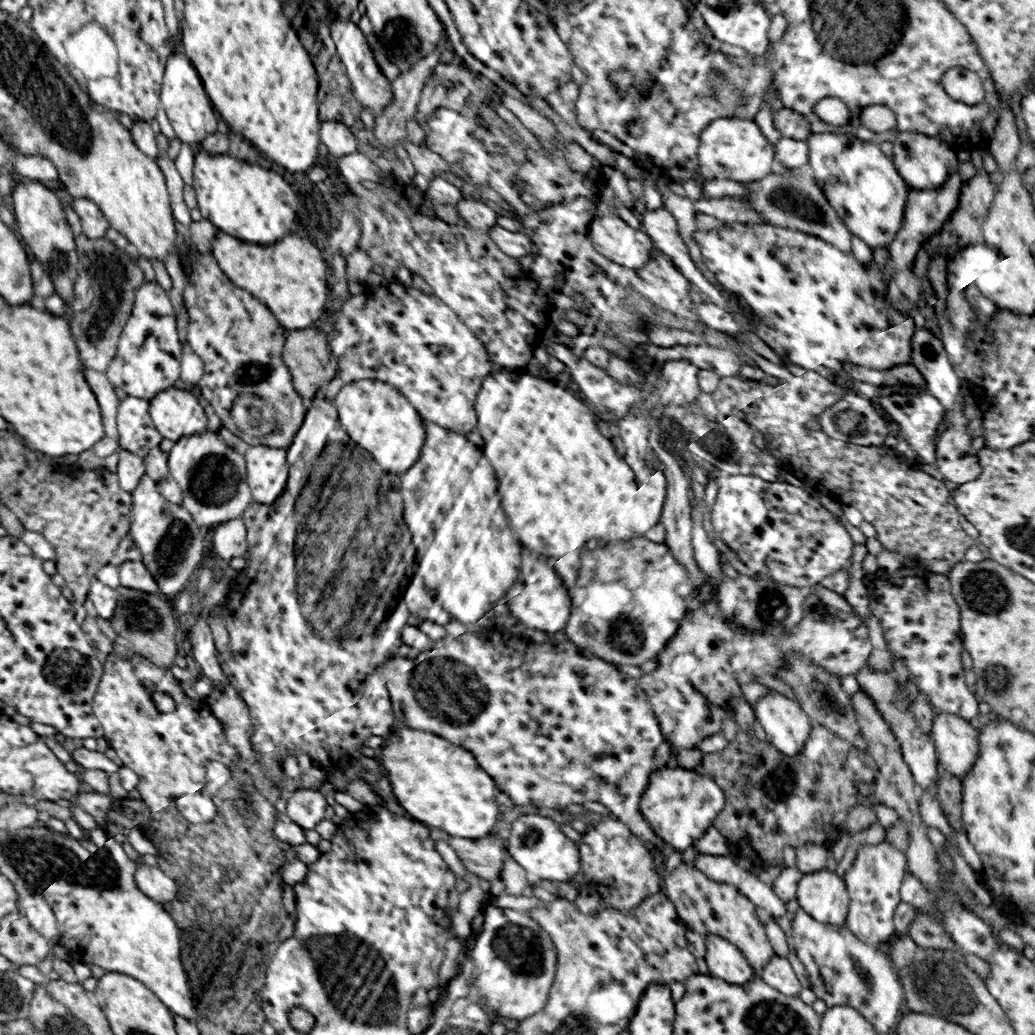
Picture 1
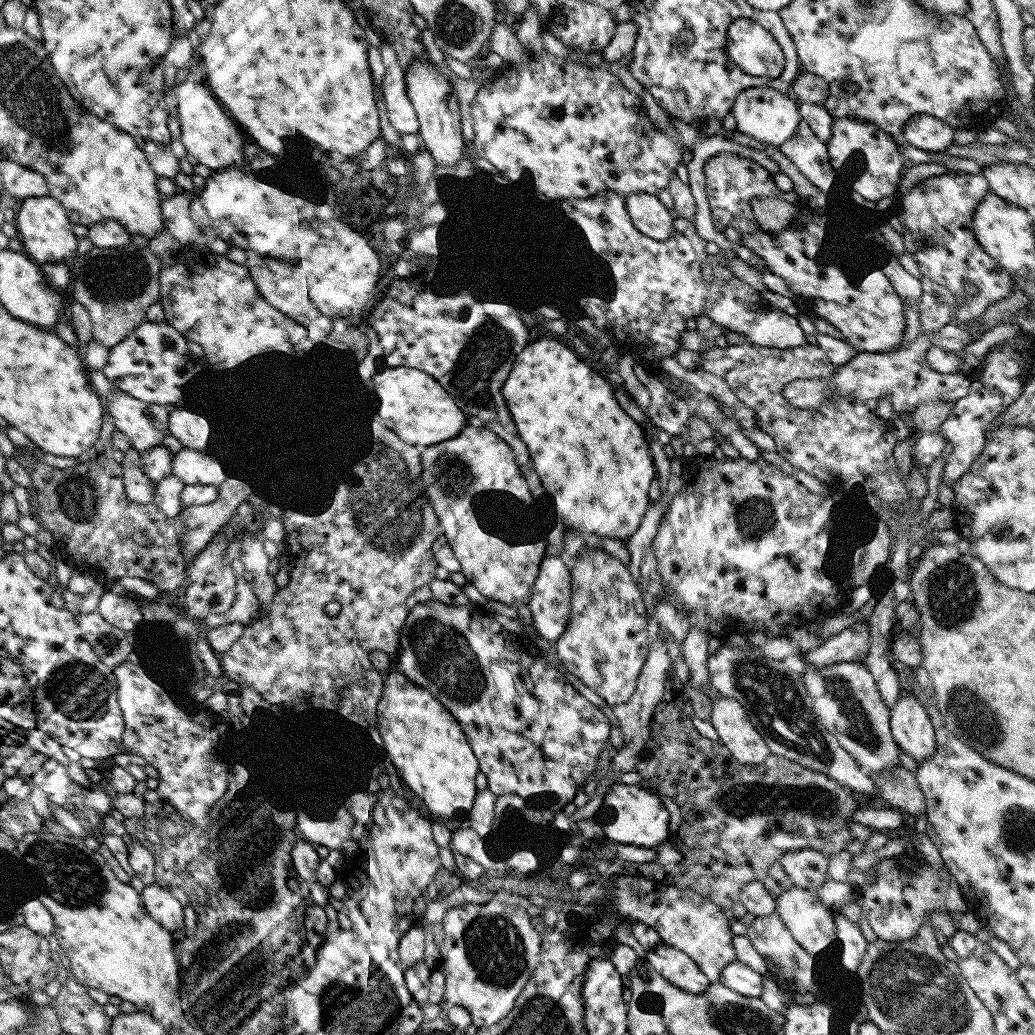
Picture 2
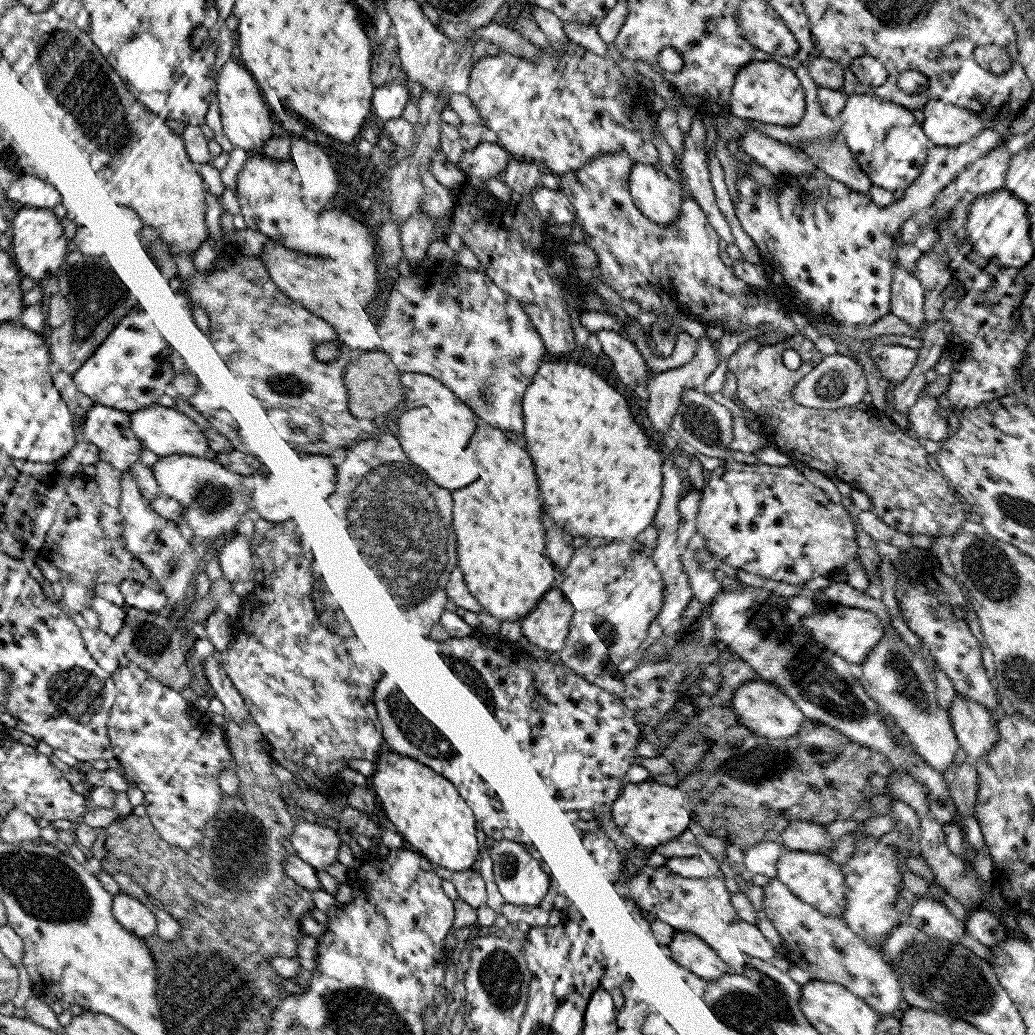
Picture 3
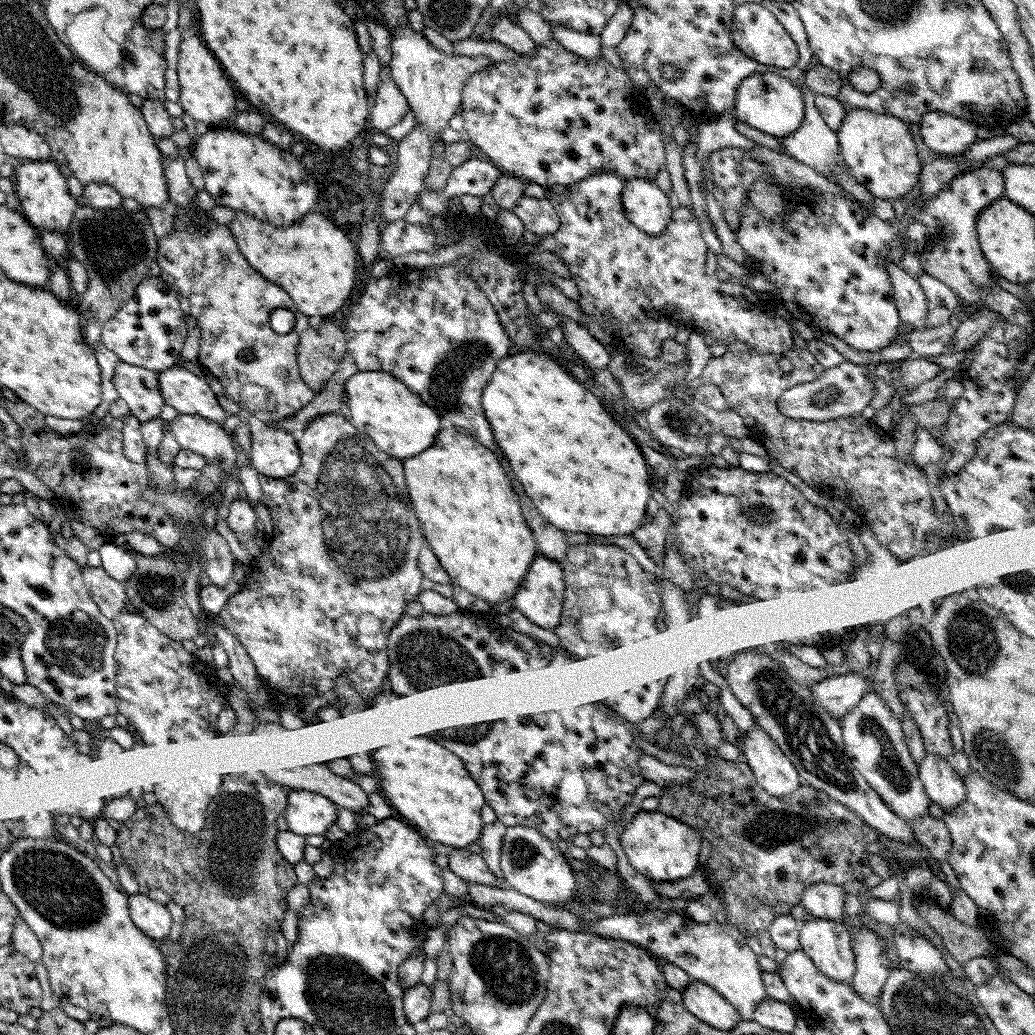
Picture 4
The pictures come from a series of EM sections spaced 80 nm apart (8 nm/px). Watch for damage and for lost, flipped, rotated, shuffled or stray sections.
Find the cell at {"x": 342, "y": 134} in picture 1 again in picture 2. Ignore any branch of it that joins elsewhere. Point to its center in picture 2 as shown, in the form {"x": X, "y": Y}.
{"x": 401, "y": 113}

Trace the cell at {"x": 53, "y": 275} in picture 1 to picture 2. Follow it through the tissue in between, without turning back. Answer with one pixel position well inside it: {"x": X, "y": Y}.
{"x": 44, "y": 223}

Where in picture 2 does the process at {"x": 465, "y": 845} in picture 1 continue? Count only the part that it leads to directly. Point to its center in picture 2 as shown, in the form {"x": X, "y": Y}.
{"x": 468, "y": 842}

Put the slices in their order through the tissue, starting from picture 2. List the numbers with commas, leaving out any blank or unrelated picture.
2, 4, 3, 1

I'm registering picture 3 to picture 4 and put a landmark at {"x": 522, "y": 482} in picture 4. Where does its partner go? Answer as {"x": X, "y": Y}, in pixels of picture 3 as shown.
{"x": 547, "y": 486}

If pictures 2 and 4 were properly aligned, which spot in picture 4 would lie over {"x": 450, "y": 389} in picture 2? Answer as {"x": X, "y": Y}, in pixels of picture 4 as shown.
{"x": 428, "y": 397}

